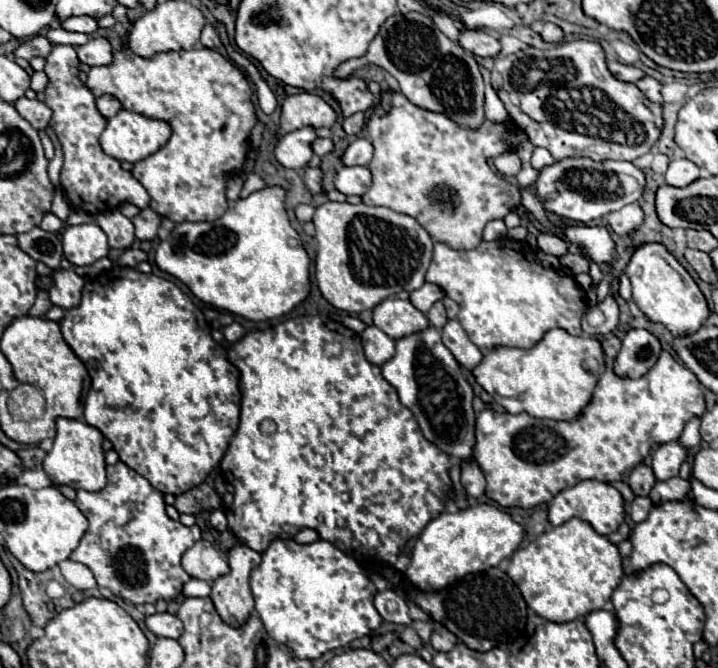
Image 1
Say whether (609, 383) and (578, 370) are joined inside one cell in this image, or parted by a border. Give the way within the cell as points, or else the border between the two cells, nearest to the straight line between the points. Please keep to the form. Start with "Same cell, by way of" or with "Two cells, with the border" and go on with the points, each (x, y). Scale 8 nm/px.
Two cells, with the border (511, 413), (519, 414), (525, 412), (537, 419), (578, 421), (585, 407), (591, 402), (593, 391), (601, 375), (605, 372), (605, 358), (601, 340)

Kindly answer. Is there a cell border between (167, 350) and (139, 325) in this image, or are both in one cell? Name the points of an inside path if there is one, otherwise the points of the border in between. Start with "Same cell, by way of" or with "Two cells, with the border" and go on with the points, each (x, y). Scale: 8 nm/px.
Same cell, by way of (155, 336)

